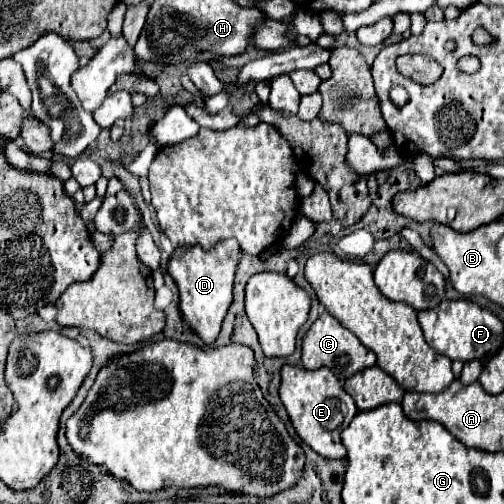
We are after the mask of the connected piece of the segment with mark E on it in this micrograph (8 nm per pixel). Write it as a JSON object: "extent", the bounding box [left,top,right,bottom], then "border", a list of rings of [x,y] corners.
{"extent":[280,365,358,459],"border":[[[284,365],[282,367],[282,385],[280,399],[288,411],[288,417],[298,433],[298,437],[310,445],[318,455],[326,459],[344,459],[346,447],[340,441],[340,433],[348,427],[352,417],[358,413],[354,399],[344,391],[342,383],[334,377],[330,369],[308,371],[304,367]]]}

